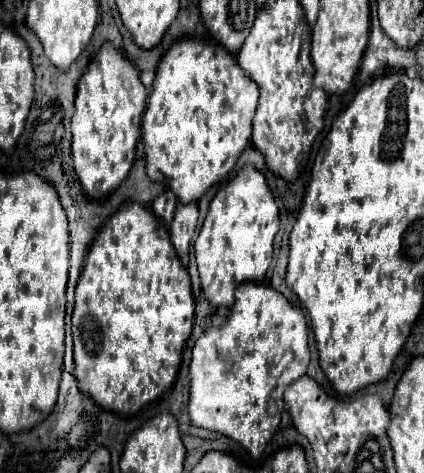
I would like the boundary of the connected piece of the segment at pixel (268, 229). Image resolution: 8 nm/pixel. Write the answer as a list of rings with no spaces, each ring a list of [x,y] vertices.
[[[245,164],[233,180],[211,200],[209,214],[195,240],[197,268],[205,298],[215,306],[233,306],[235,288],[241,282],[261,282],[271,264],[273,238],[279,230],[279,208],[267,186],[267,178]]]

